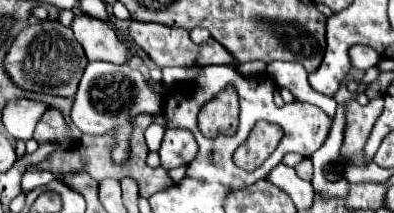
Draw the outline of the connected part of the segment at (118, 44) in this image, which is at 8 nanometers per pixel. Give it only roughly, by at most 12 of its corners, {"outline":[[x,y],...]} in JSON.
{"outline":[[81,16],[73,32],[89,60],[125,64],[129,46],[105,22]]}

